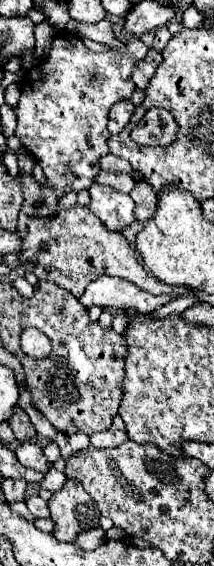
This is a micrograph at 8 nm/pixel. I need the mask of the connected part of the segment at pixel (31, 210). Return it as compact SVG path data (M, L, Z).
M20 174L20 178L24 192L24 202L18 214L18 232L24 236L24 252L20 252L20 262L28 272L36 274L38 280L54 282L76 298L82 296L84 288L102 274L124 278L150 294L168 294L172 298L190 294L188 288L166 286L146 272L122 232L104 228L104 224L100 224L88 206L74 204L72 208L60 210L58 196L52 192L52 188L38 186L36 180L26 174Z

